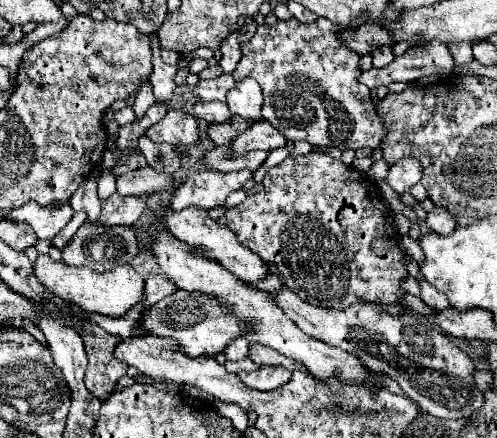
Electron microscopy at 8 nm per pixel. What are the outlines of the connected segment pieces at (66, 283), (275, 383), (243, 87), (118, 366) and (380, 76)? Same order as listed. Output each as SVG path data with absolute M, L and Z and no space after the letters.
M40 254L34 264L34 274L46 290L60 296L62 300L72 302L86 312L96 312L106 316L124 316L130 306L142 300L142 290L144 290L142 276L136 274L130 264L122 264L110 272L100 274L84 266L68 266L64 262L54 262L48 254Z
M262 366L254 372L238 372L238 378L254 390L276 390L280 386L284 386L290 380L290 372L284 368L276 368L276 366Z
M244 78L228 92L228 108L232 114L242 116L244 120L258 122L262 120L262 92L254 78Z
M86 326L82 330L82 340L88 354L84 384L96 398L108 398L114 390L116 380L124 376L128 368L124 362L112 356L112 350L120 342L120 338L108 334L100 326Z
M436 42L436 46L428 46L428 50L424 50L424 46L416 50L414 46L406 50L402 56L394 58L384 68L372 68L368 72L362 72L358 82L374 90L378 86L388 86L392 82L414 82L422 76L446 78L452 74L452 70L454 60L450 56L448 46L440 46L440 42Z

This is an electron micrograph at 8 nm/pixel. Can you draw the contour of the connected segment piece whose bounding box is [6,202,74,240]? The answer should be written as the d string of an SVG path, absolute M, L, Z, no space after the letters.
M28 202L24 206L12 208L6 214L6 220L30 224L40 240L52 240L72 218L74 210L70 206L52 206L42 208L36 202Z

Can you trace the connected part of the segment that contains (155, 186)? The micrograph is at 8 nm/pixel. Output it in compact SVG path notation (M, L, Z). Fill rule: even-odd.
M150 166L126 172L122 176L116 176L116 192L120 196L136 196L136 194L154 194L162 190L172 190L172 176L154 172Z

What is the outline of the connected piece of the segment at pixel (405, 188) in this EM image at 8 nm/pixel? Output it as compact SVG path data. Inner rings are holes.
M404 158L400 160L396 166L390 168L386 182L398 192L398 194L406 194L410 192L412 186L416 186L422 178L422 166L420 162L416 162L414 158Z

